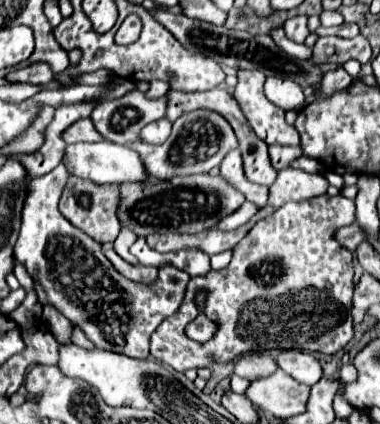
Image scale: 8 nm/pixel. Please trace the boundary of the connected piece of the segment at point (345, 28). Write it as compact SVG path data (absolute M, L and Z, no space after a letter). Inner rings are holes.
M343 23L339 27L319 27L315 33L317 35L337 35L337 37L345 37L345 39L351 39L355 37L355 29L359 29L357 25L351 25L351 23Z

